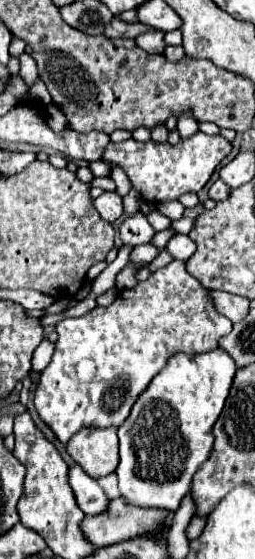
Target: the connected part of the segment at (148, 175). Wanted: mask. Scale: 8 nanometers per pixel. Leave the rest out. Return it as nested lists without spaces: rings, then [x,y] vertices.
[[[197,132],[195,136],[181,140],[177,146],[171,144],[157,144],[157,142],[135,142],[129,138],[121,144],[109,144],[103,152],[105,162],[115,162],[123,166],[125,174],[129,176],[131,184],[141,192],[143,200],[147,202],[163,202],[163,200],[177,200],[181,194],[187,192],[199,192],[211,174],[215,172],[217,164],[231,152],[231,144],[221,136],[207,136],[203,132]]]

